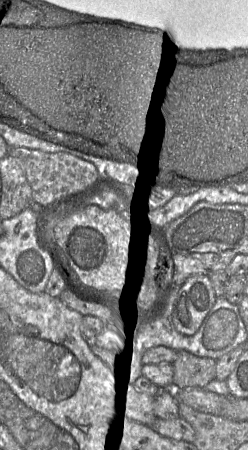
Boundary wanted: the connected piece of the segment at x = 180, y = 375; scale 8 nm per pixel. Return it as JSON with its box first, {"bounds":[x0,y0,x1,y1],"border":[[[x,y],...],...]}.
{"bounds":[172,350,216,390],"border":[[[176,350],[176,359],[172,362],[173,383],[176,390],[187,387],[205,386],[215,379],[216,360],[208,357],[198,357],[186,350]]]}

